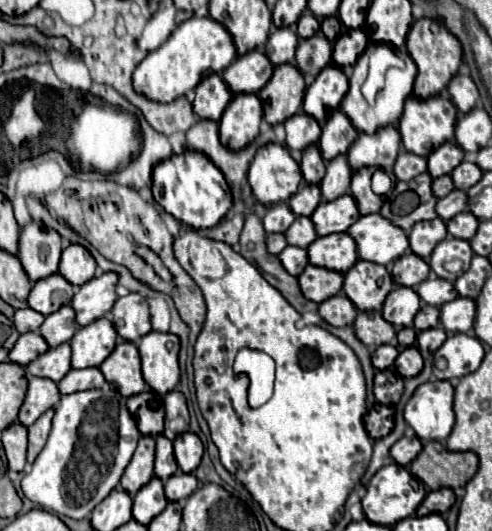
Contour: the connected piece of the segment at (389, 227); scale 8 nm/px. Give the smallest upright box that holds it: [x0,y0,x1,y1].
[347,214,409,264]

